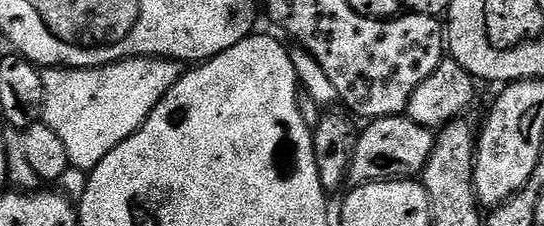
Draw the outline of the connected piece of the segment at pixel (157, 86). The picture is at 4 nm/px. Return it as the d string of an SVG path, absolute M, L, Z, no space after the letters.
M120 59L105 67L50 67L42 74L42 122L62 141L71 166L90 173L102 157L126 141L180 80L181 64L171 59Z

